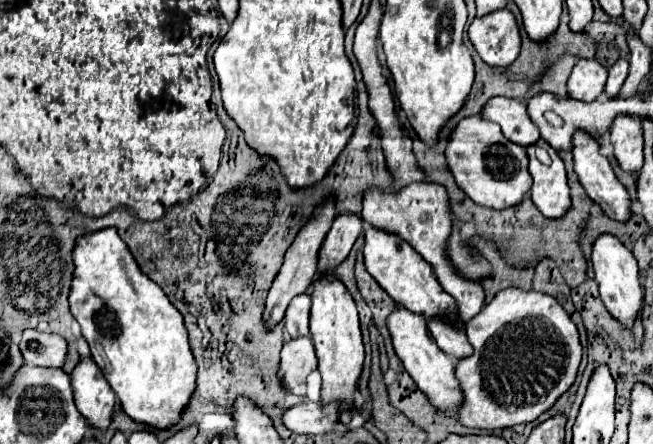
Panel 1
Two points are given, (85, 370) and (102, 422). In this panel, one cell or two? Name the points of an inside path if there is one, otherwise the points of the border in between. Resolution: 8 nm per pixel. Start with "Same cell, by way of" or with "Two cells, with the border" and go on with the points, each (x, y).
Same cell, by way of (98, 415)

